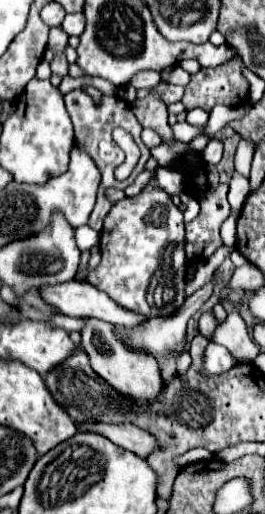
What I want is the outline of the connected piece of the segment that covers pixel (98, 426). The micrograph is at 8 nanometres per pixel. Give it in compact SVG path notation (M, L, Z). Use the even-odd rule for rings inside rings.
M77 423L79 431L85 433L99 433L105 435L109 441L113 441L115 445L129 449L131 453L139 455L139 457L147 457L155 447L157 441L153 439L153 435L149 435L147 431L131 425L131 423L121 423L121 425L109 425L109 423Z

